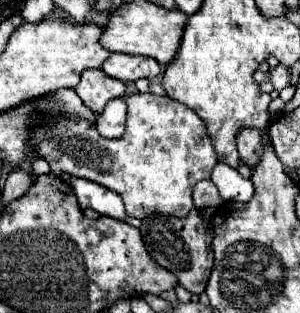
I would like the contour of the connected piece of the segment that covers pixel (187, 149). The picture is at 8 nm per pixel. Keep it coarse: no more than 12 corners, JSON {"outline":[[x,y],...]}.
{"outline":[[170,96],[126,98],[122,138],[86,120],[40,128],[52,174],[118,192],[128,216],[182,216],[218,162]]}

